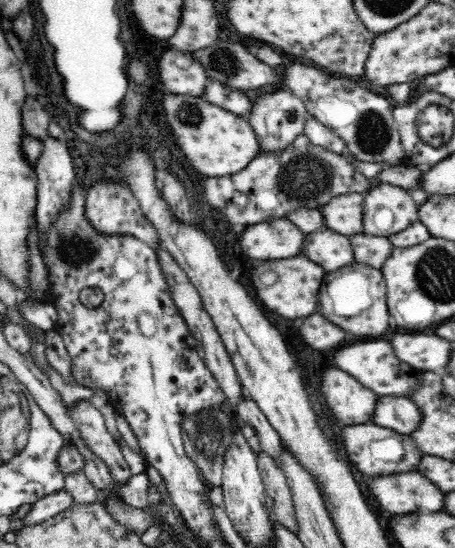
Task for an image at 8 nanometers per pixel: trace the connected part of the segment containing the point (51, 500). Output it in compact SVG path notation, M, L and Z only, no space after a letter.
M65 490L56 491L51 495L46 495L43 499L31 503L31 507L26 515L21 519L23 526L31 527L43 523L46 519L65 511L71 507L71 494Z

